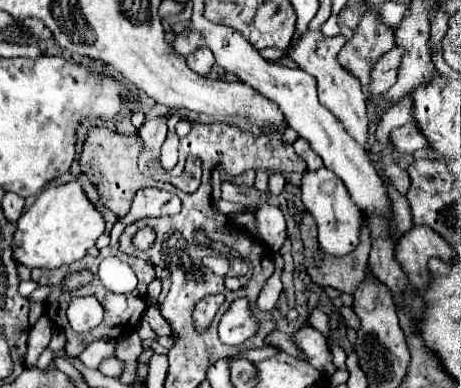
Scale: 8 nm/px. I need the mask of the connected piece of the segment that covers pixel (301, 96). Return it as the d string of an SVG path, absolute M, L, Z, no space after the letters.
M202 18L194 26L190 24L182 34L176 36L174 50L182 56L188 56L198 46L208 46L214 52L216 64L220 64L220 66L224 64L222 68L226 72L232 72L244 84L250 84L256 92L260 92L268 100L274 100L278 104L278 108L282 110L282 114L286 116L288 126L294 128L302 138L306 138L310 142L312 150L324 160L326 168L330 168L332 172L336 172L342 178L350 196L354 196L354 202L360 208L380 208L382 204L386 204L390 208L390 200L386 200L386 196L382 196L382 184L378 184L376 170L368 162L366 152L358 146L358 142L354 138L348 136L348 132L334 118L334 114L326 106L320 104L312 76L308 76L300 68L286 68L276 62L264 60L256 48L250 48L248 40L240 32L220 26L220 24L206 22Z

